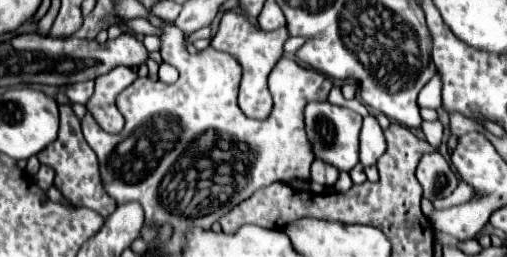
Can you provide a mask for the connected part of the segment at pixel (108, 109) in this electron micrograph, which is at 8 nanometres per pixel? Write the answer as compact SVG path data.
M117 66L95 80L95 94L89 100L87 108L93 110L97 122L111 134L117 134L119 130L123 130L123 116L115 106L115 96L123 92L123 88L131 86L135 78L137 78L137 72L133 72L133 68Z

